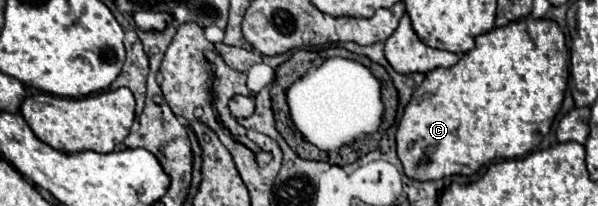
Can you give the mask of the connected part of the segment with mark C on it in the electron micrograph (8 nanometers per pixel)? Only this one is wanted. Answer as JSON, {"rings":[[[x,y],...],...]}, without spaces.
{"rings":[[[526,16],[476,38],[476,46],[452,68],[436,68],[414,90],[398,124],[396,144],[404,174],[414,180],[438,180],[444,176],[476,174],[484,164],[504,158],[520,158],[536,148],[548,134],[562,106],[568,86],[568,48],[562,28],[554,20]]]}

